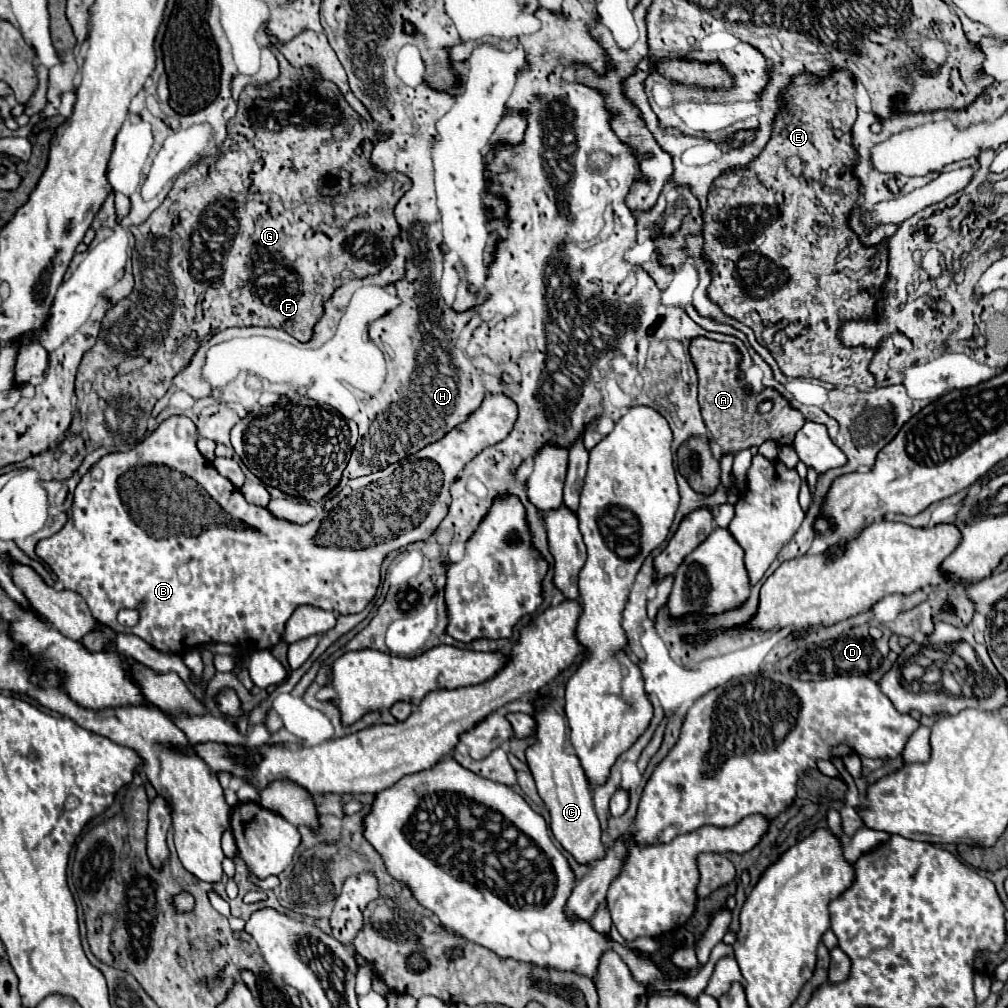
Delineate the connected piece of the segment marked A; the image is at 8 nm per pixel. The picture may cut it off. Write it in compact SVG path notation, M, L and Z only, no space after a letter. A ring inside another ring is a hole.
M695 338L689 346L689 354L699 370L699 404L703 422L723 454L737 454L739 450L761 446L767 440L775 440L781 446L793 444L795 434L805 424L803 414L799 410L793 410L791 404L773 388L765 388L759 394L745 394L743 386L737 380L739 352L731 344ZM765 400L773 402L773 410L761 414L759 404Z

